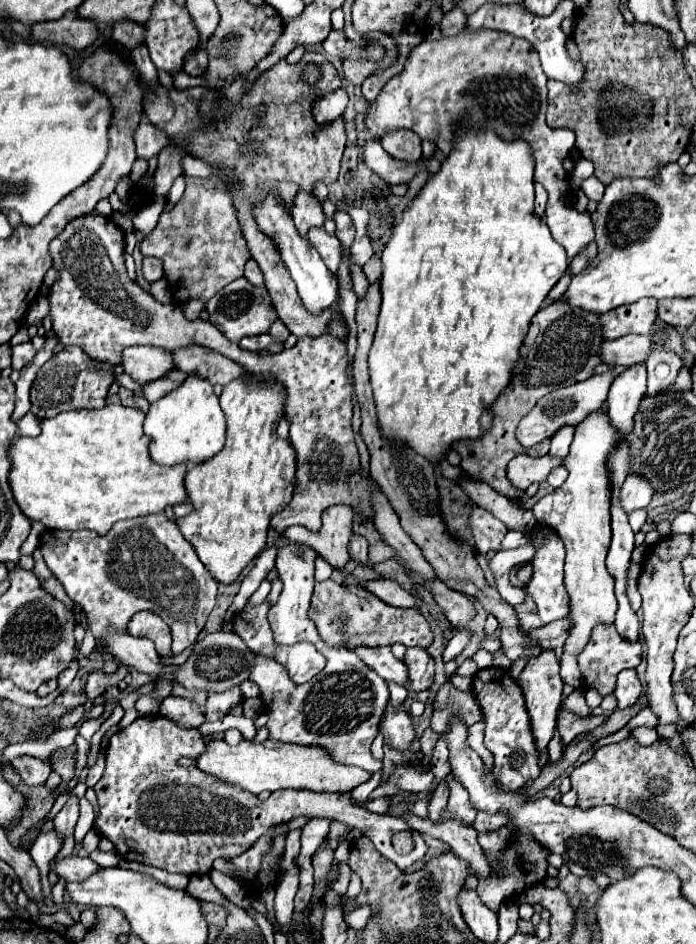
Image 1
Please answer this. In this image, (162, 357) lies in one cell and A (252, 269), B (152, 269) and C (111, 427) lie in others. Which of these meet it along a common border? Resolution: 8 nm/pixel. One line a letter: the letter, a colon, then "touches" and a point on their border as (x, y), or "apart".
A: apart
B: apart
C: apart

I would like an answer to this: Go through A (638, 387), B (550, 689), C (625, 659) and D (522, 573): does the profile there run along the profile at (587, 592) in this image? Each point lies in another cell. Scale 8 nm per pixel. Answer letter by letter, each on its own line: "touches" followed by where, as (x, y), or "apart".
A: touches (613, 427)
B: touches (559, 670)
C: touches (584, 648)
D: apart

